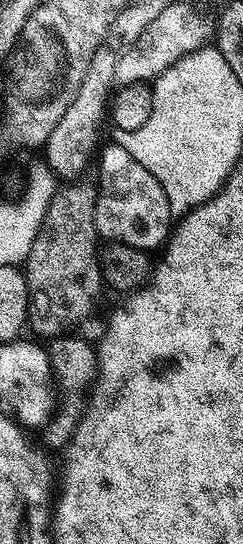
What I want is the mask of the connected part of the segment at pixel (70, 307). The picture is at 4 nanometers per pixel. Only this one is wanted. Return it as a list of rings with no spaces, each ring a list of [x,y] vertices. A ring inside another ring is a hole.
[[[72,181],[57,190],[46,209],[38,235],[30,247],[30,253],[22,264],[22,272],[28,283],[28,317],[27,330],[33,331],[44,341],[51,341],[75,332],[79,323],[84,323],[96,307],[96,298],[102,288],[100,274],[100,255],[96,251],[98,236],[94,225],[94,205],[96,204],[96,187],[85,181]]]

